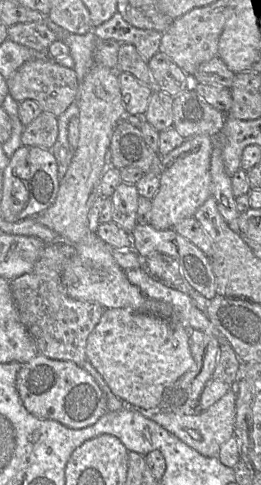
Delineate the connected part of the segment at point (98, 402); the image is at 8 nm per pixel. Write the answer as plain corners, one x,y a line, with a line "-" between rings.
37,354
22,364
17,374
17,390
24,407
39,419
56,420
72,429
93,425
109,410
107,398
92,375
68,360
56,360

